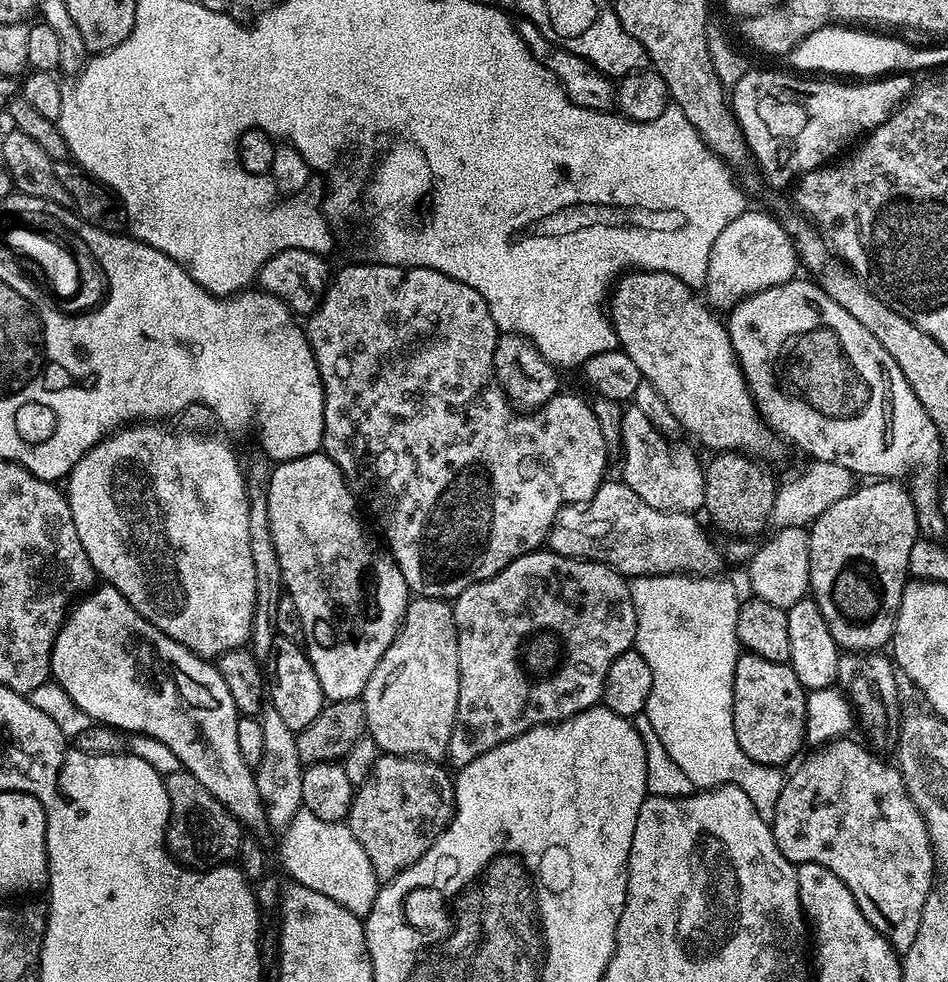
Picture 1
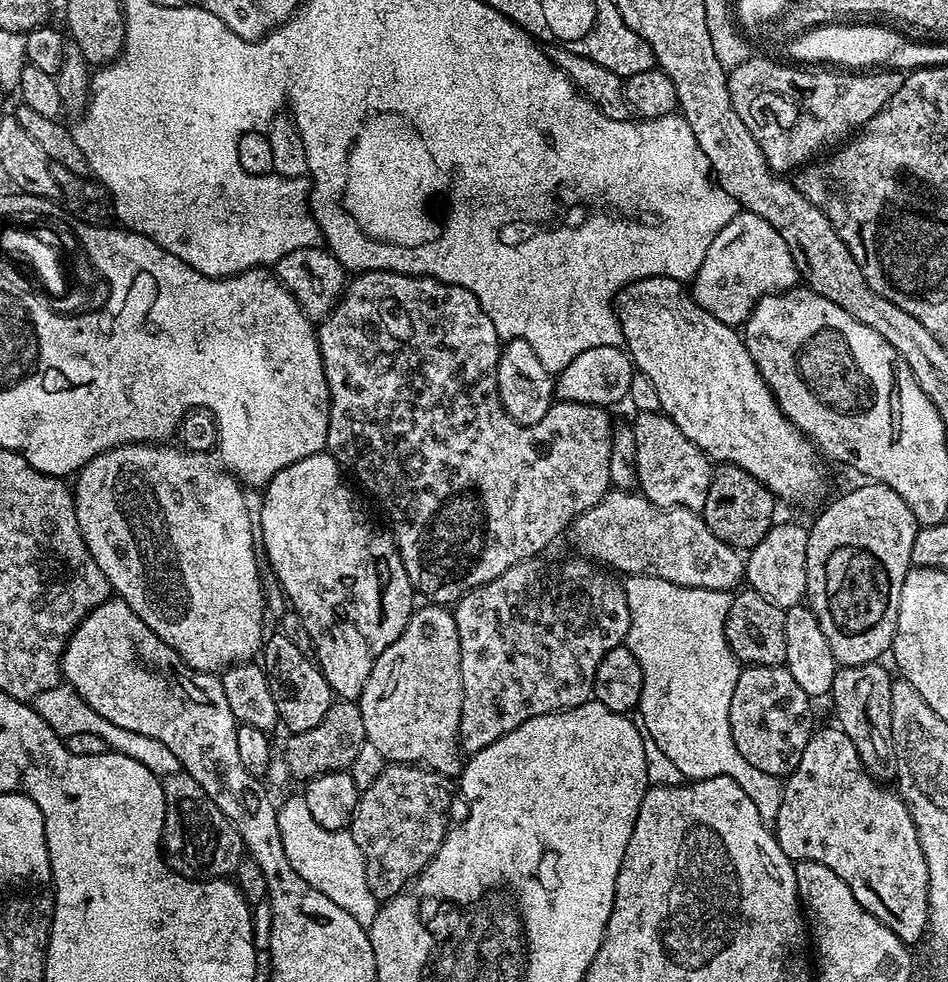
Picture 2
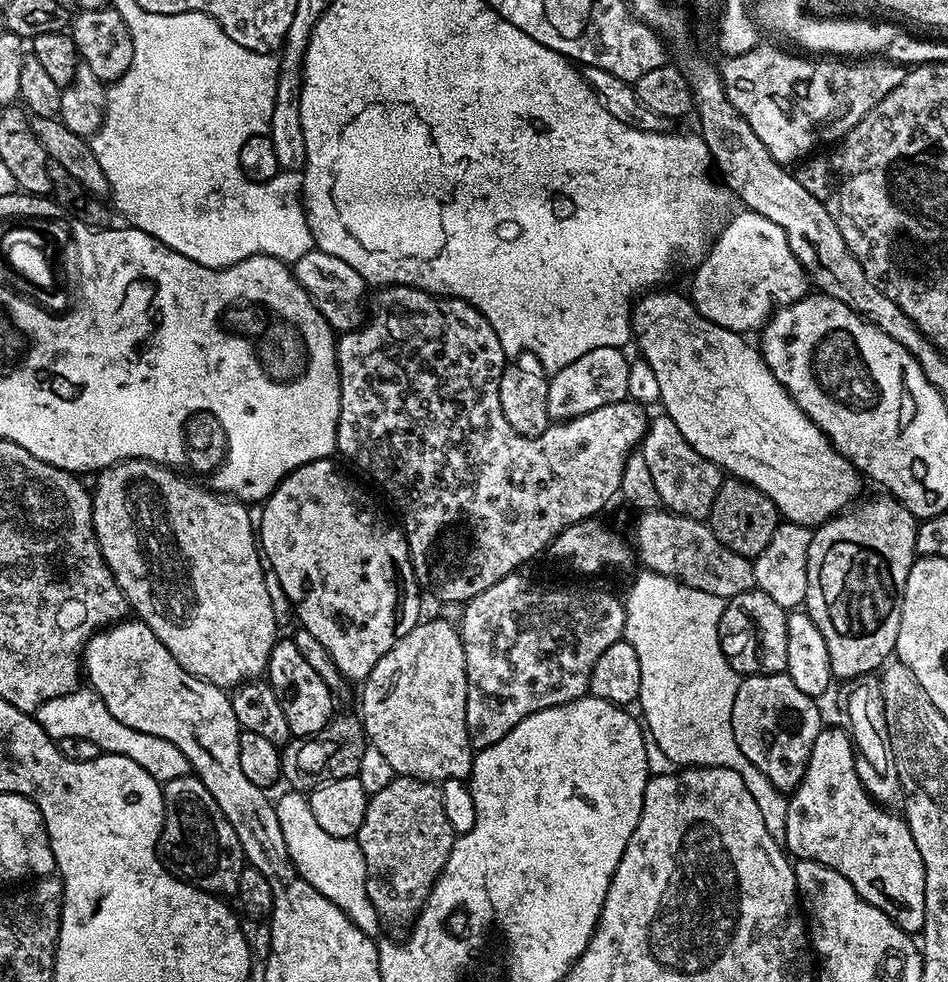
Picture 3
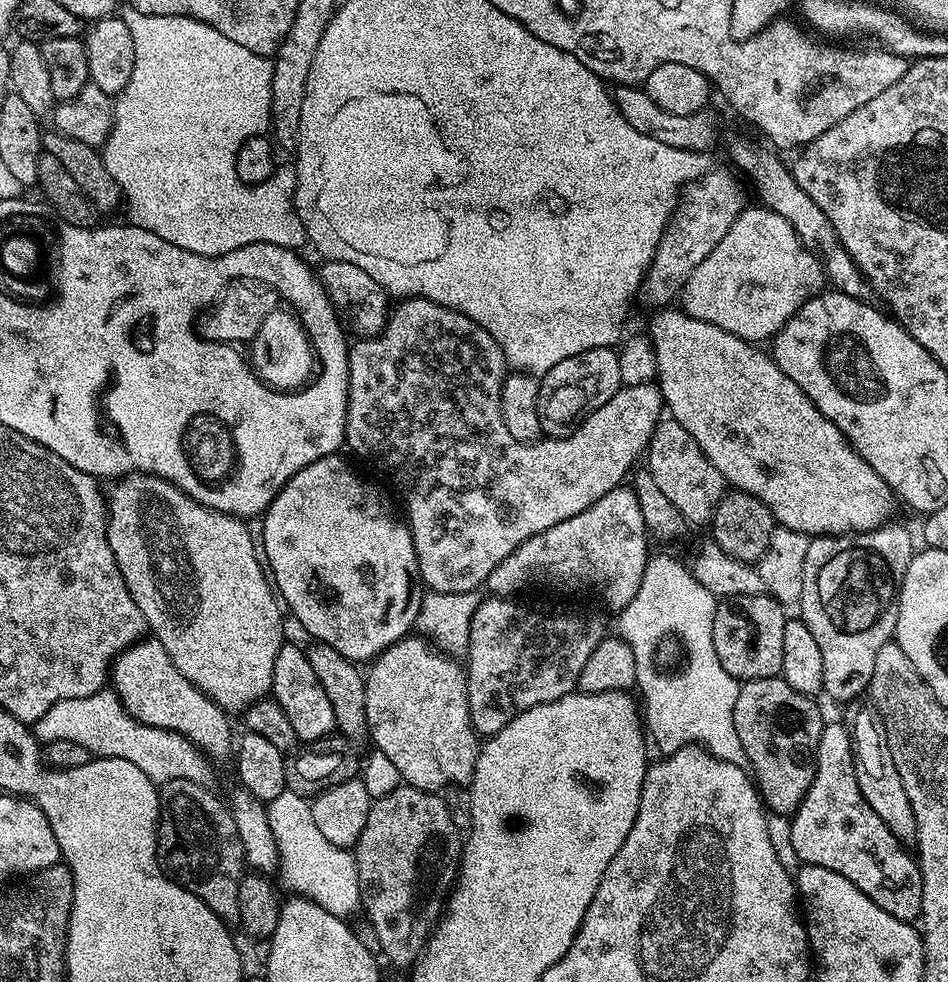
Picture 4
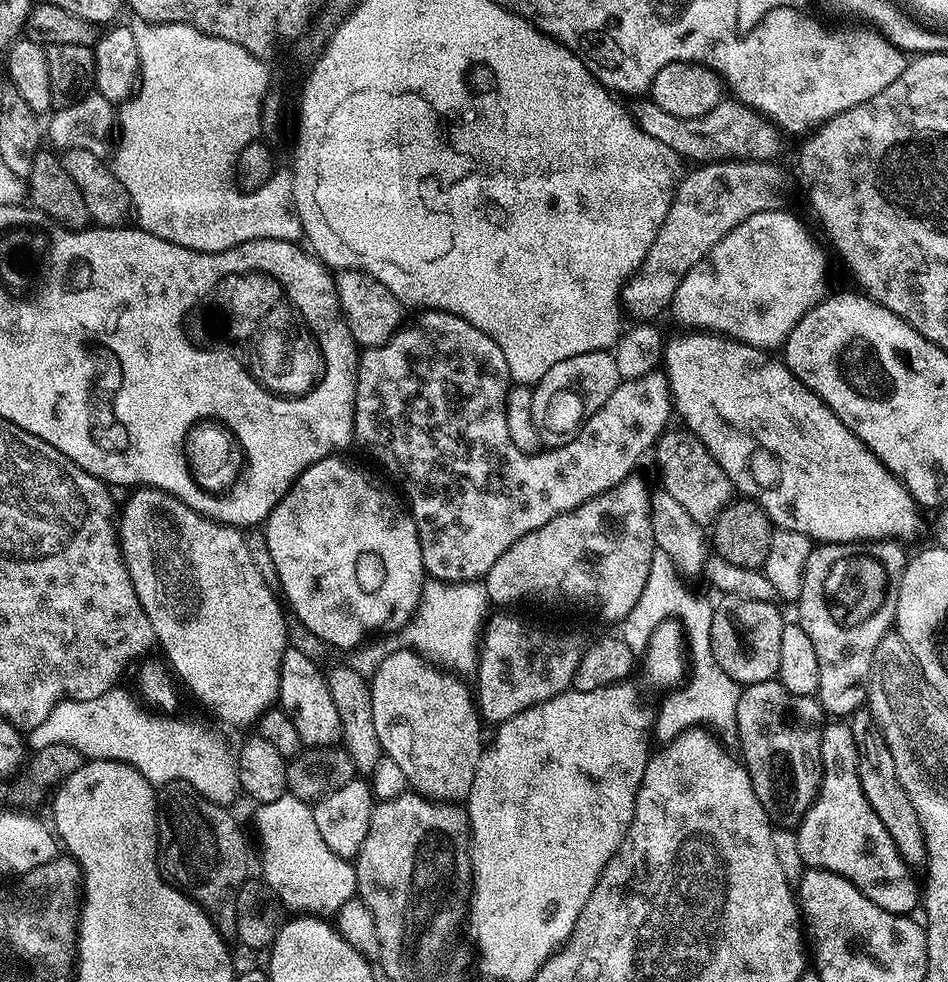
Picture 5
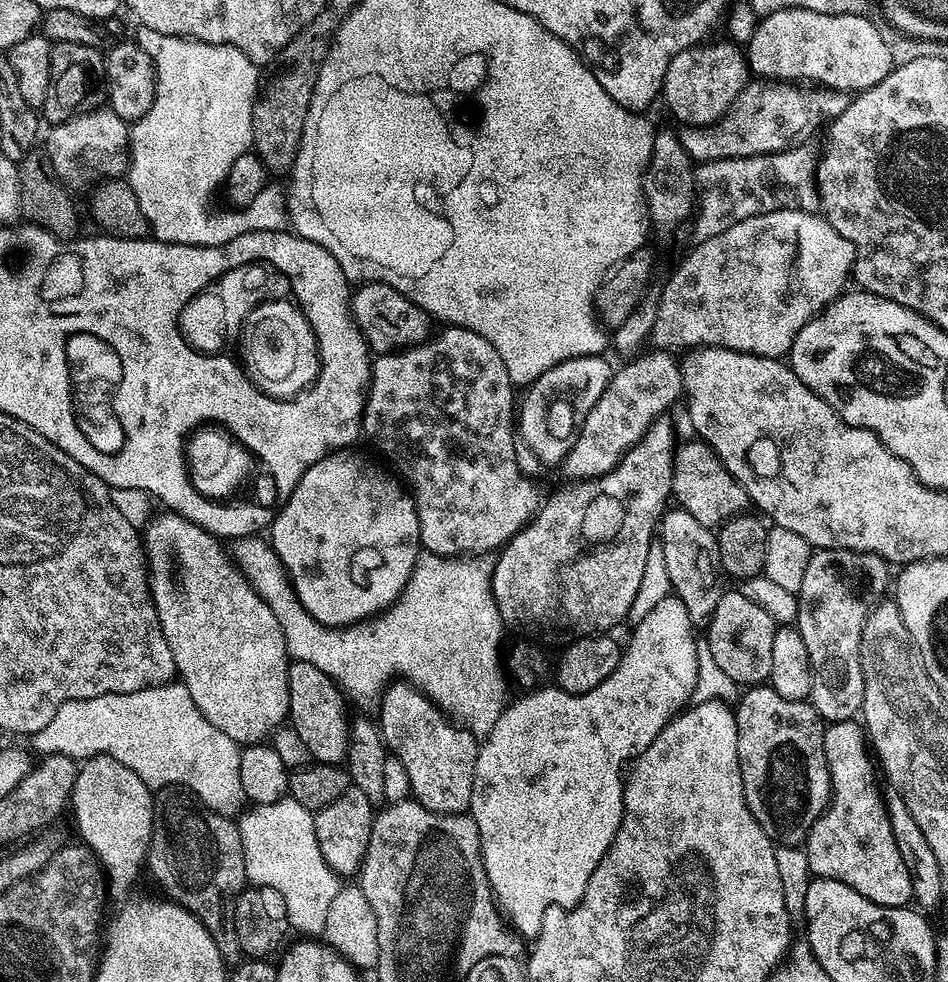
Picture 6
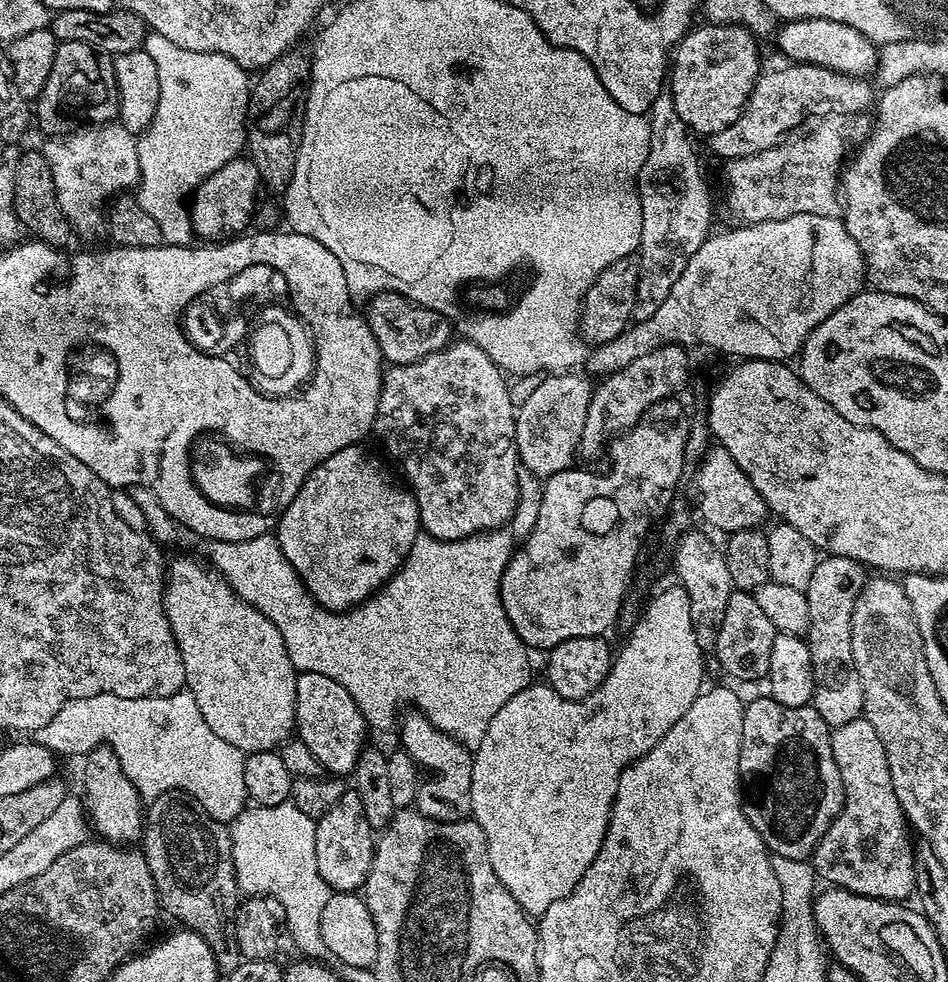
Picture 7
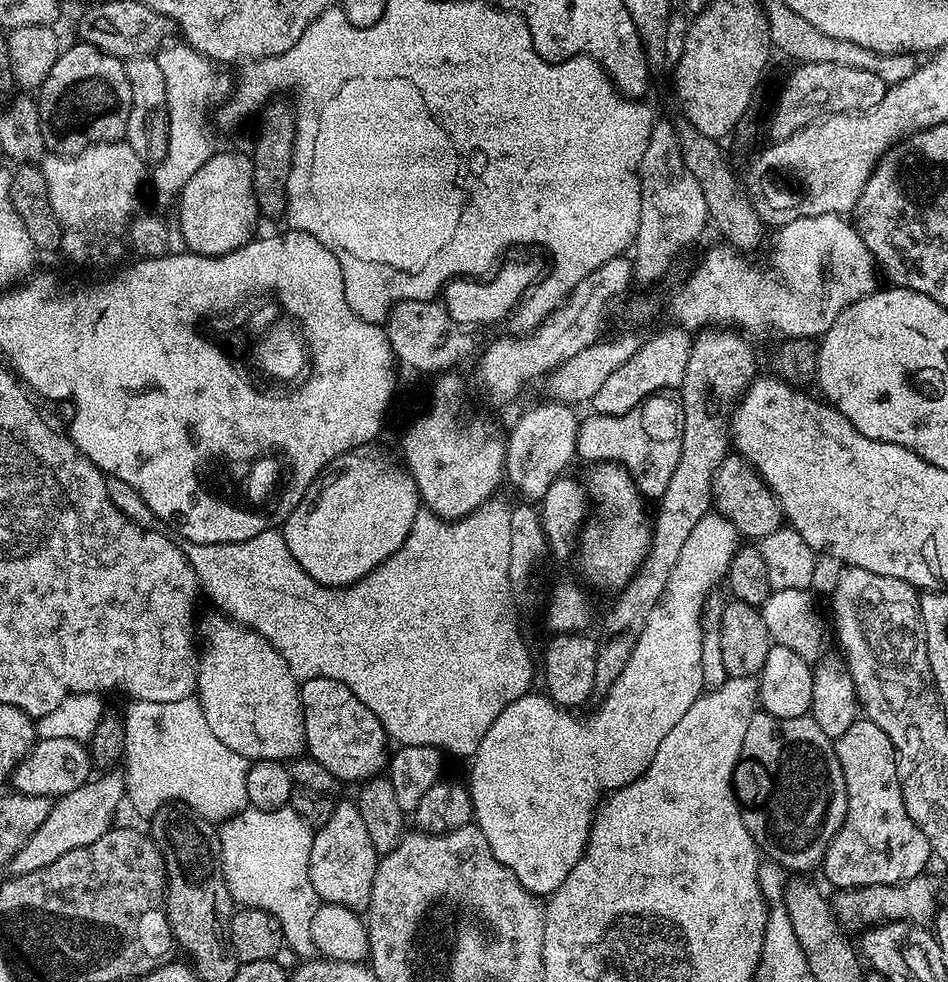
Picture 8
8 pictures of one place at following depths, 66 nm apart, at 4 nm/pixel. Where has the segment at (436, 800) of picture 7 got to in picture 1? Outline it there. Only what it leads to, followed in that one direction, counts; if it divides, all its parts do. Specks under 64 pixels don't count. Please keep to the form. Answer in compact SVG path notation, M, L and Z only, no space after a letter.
M429 596L409 599L400 631L390 642L386 654L382 654L374 674L364 687L362 699L368 723L367 735L374 738L381 753L389 756L415 756L433 762L443 761L448 755L450 734L454 730L459 689L458 638L451 603Z

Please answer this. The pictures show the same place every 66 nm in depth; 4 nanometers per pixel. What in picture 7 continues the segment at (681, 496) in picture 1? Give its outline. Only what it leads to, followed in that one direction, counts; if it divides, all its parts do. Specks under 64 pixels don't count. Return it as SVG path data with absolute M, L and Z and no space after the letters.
M712 446L705 451L699 461L700 469L696 472L696 508L700 516L712 528L717 528L723 534L731 534L738 530L750 530L760 528L763 520L770 516L770 510L754 490L754 482L746 478L742 466L730 458L728 451L719 446Z

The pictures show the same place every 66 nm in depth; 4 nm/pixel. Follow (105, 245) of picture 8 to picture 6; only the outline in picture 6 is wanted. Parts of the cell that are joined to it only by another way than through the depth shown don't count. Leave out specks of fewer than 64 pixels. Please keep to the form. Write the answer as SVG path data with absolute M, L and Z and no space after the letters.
M101 106L84 113L83 116L75 116L73 120L67 120L61 124L53 124L47 129L48 141L43 141L43 151L48 153L48 161L54 166L57 176L65 185L80 184L83 180L99 181L101 178L120 178L128 170L128 134L129 121L118 118L110 106Z

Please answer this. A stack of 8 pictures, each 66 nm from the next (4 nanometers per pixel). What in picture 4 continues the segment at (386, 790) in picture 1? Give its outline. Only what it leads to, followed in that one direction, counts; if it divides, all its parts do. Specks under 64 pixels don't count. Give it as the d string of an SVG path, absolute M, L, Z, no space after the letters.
M401 786L395 788L390 794L372 801L372 809L366 818L366 826L362 826L362 834L354 846L354 855L356 857L356 869L358 878L356 886L358 889L358 900L364 904L364 912L368 915L368 920L372 923L372 932L376 935L376 940L380 943L380 948L384 951L384 956L392 964L405 964L411 966L420 959L422 949L427 945L429 936L434 931L434 925L441 919L442 909L446 904L446 897L451 893L458 880L458 869L460 867L460 857L462 855L462 832L456 829L456 820L452 817L450 809L444 805L443 795L434 792L423 792L421 788L411 786Z

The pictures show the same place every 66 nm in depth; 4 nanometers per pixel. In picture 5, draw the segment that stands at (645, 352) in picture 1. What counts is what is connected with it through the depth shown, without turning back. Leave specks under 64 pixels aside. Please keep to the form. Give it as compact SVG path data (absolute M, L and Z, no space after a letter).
M695 330L680 335L684 336L678 337L677 340L669 339L665 343L662 357L662 368L667 375L668 385L672 391L675 415L684 419L683 427L694 433L702 442L702 446L706 446L706 450L710 450L714 462L718 462L718 466L722 466L722 470L726 470L733 489L737 493L755 500L776 528L798 530L798 534L806 534L812 537L813 541L825 544L855 544L883 539L905 542L904 540L912 540L919 534L922 508L908 492L908 487L840 421L838 414L834 414L834 410L830 410L830 406L826 406L822 402L822 398L818 398L818 394L814 394L788 369L787 364L779 359L776 359L777 361L768 360L769 353L763 348L755 348L737 340L729 340L726 336Z

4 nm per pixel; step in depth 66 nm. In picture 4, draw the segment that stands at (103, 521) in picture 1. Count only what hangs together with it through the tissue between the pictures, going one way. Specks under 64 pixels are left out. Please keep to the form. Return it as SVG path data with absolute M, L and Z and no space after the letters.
M133 474L123 477L122 482L116 488L113 496L107 497L108 505L108 541L110 550L116 559L118 570L126 582L126 590L134 598L138 610L142 610L147 631L170 654L170 662L178 666L180 673L198 690L206 693L219 708L223 708L229 714L243 713L260 700L265 699L271 693L272 679L274 678L274 658L278 658L278 650L286 643L284 636L284 619L274 606L274 598L268 596L268 580L260 580L260 568L262 572L262 560L259 555L252 556L252 536L247 532L248 528L243 519L227 516L225 512L215 512L207 503L192 500L181 488L173 489L170 482L164 481L163 476L146 476Z

